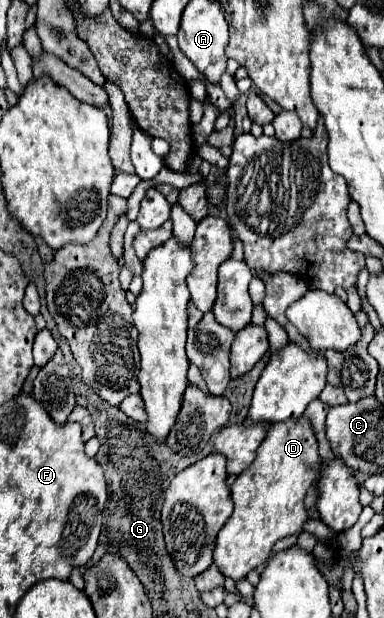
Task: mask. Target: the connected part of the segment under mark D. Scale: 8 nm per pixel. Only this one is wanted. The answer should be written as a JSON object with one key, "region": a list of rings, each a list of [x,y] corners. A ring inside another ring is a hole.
{"region":[[[305,415],[267,427],[255,461],[231,485],[235,511],[217,535],[213,563],[225,577],[233,581],[247,577],[249,571],[267,563],[277,539],[301,533],[301,525],[307,521],[305,495],[319,479],[319,473],[321,459],[317,453],[317,439]]]}

